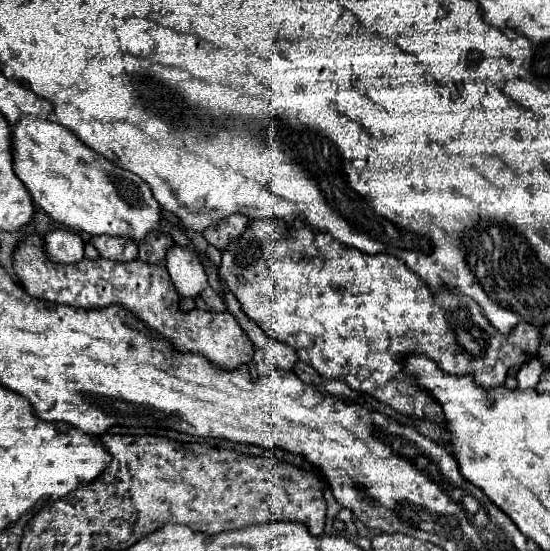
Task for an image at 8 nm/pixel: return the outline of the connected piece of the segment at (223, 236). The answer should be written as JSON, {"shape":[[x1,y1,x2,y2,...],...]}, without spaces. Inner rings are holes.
{"shape":[[234,214,234,216,230,216,230,218,222,220,216,228,206,230,204,236,206,236,208,244,216,246,218,250,226,250,228,244,230,244,232,240,236,240,236,238,248,228,248,224,250,224,248,218,244,218,242,214]]}

